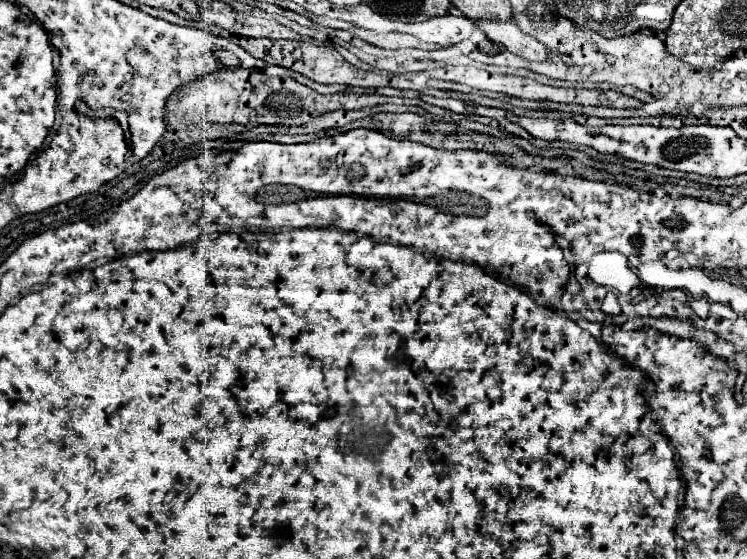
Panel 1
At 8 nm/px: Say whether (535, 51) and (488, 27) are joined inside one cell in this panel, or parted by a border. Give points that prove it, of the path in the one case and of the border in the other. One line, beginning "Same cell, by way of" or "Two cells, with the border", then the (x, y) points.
Same cell, by way of (514, 37)

